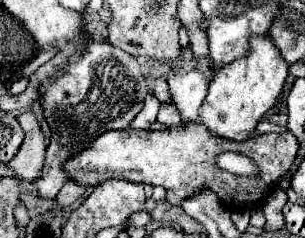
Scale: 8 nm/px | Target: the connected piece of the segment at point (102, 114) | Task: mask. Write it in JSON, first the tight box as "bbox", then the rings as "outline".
{"bbox":[35,41,149,199],"outline":[[[91,41],[83,47],[81,55],[69,59],[67,73],[61,73],[57,83],[47,85],[41,97],[45,119],[51,127],[51,143],[45,153],[41,177],[35,181],[41,199],[55,199],[59,189],[67,183],[63,161],[89,147],[95,137],[111,129],[127,129],[135,115],[143,109],[143,99],[149,93],[145,71],[129,53],[109,45]]]}

